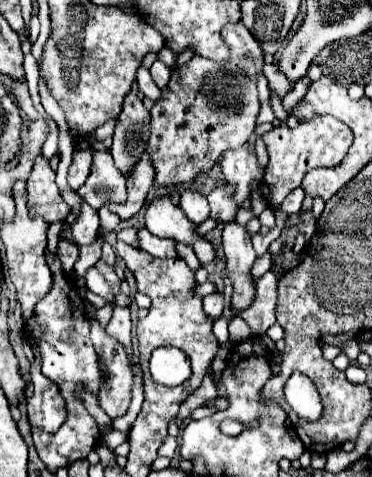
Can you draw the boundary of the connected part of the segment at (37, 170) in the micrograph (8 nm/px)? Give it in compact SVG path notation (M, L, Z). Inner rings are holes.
M41 155L33 165L33 173L27 181L27 207L31 217L41 217L47 223L65 221L71 213L69 205L61 199L55 173L49 167L49 161Z

